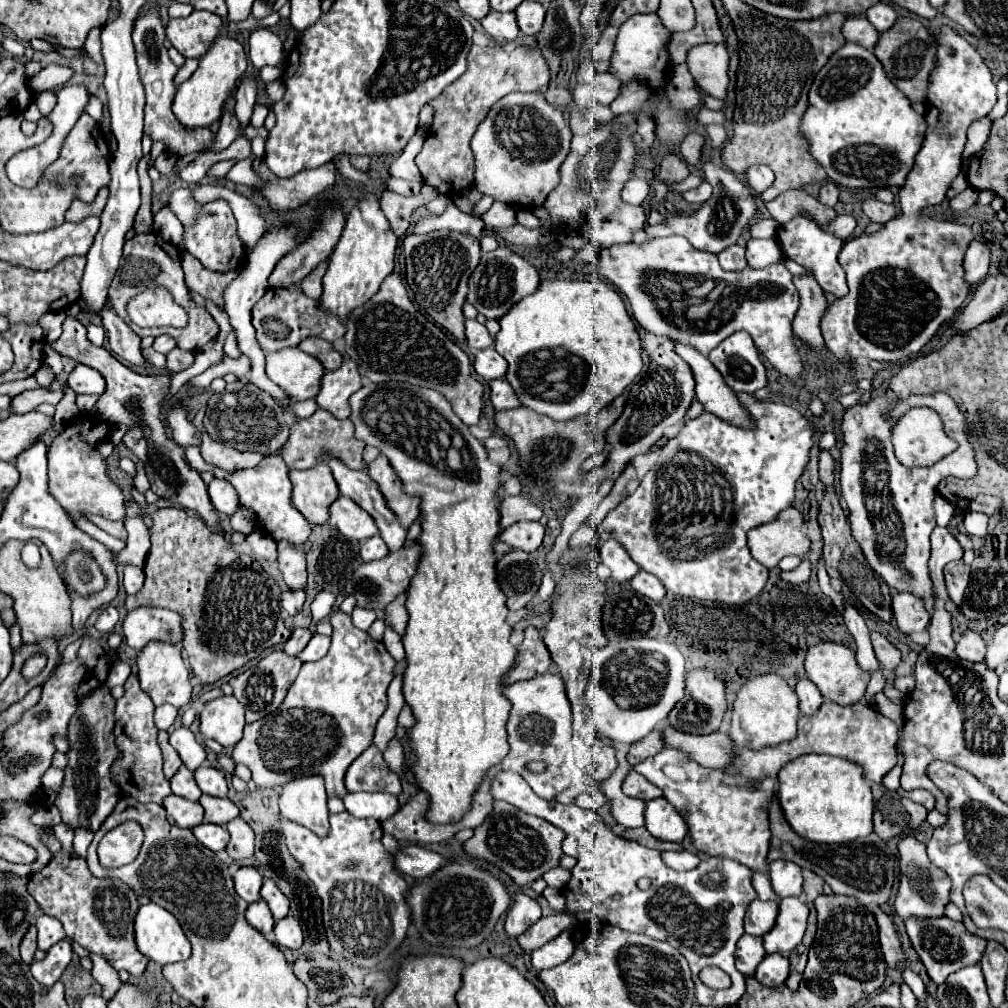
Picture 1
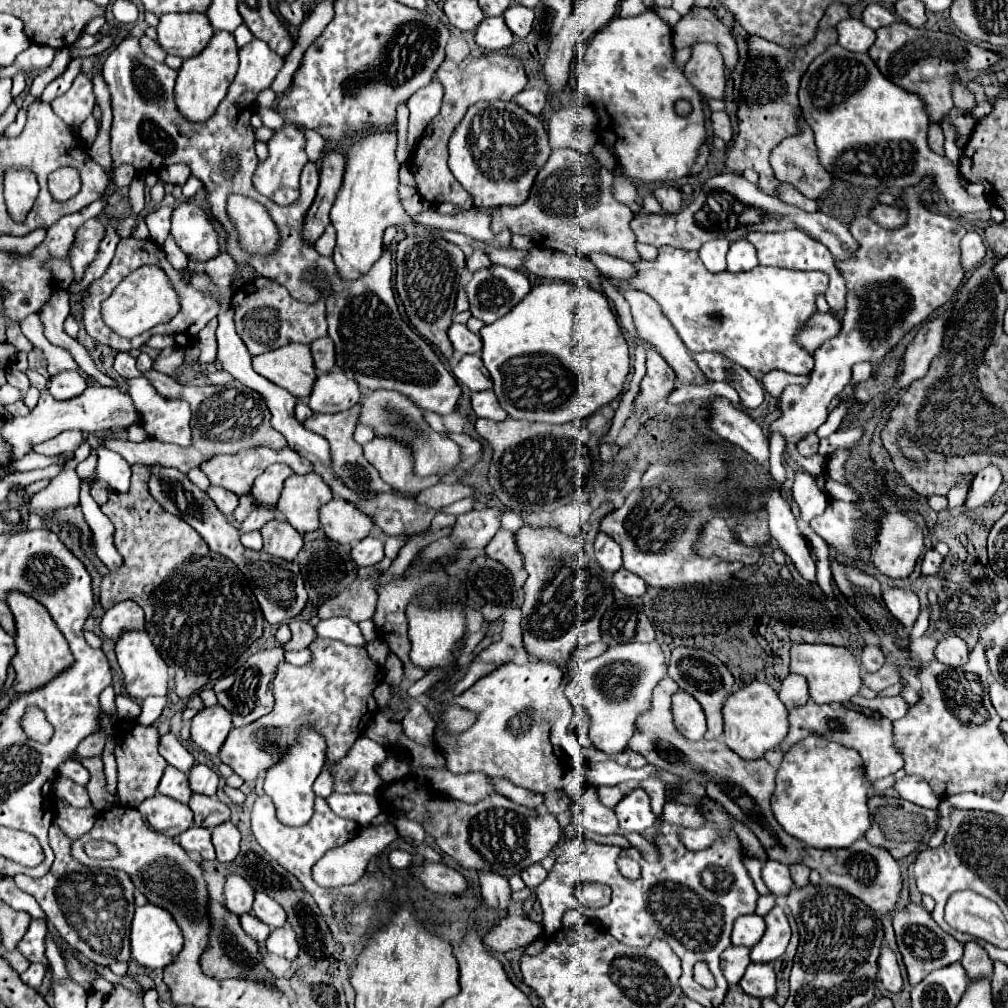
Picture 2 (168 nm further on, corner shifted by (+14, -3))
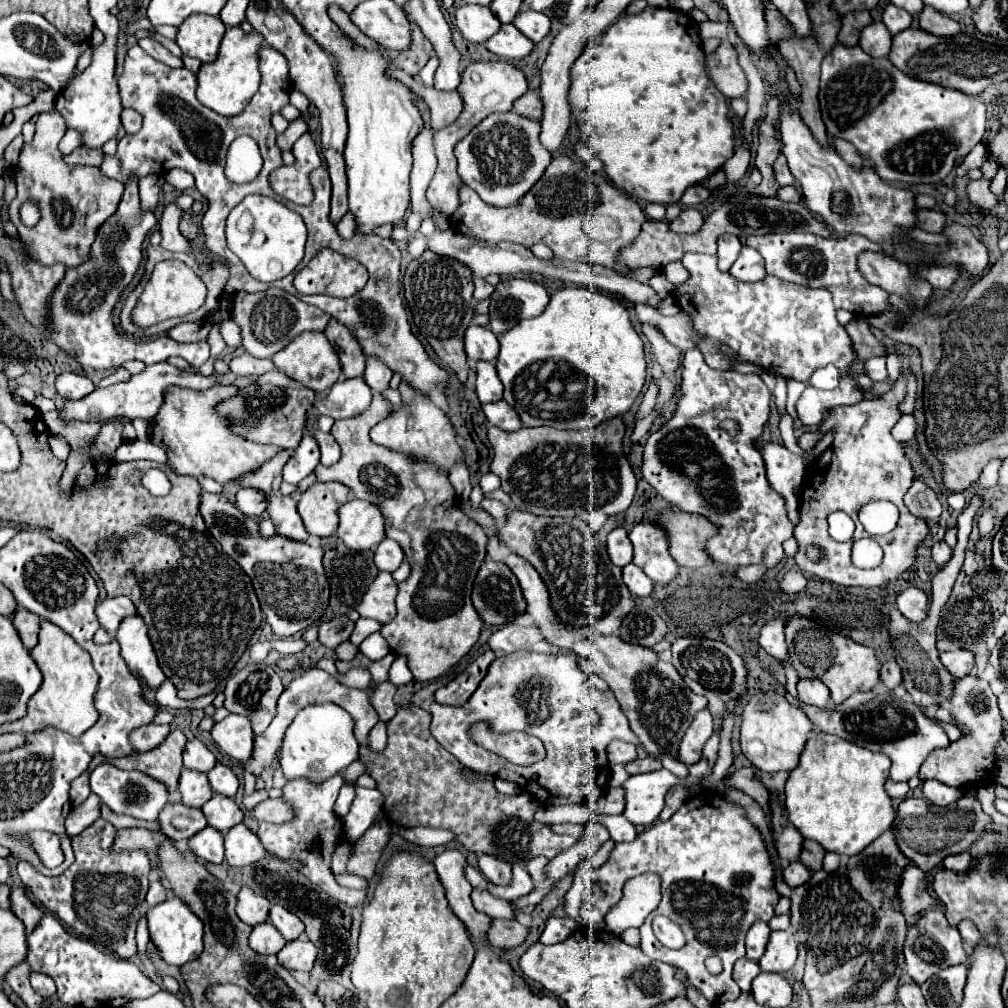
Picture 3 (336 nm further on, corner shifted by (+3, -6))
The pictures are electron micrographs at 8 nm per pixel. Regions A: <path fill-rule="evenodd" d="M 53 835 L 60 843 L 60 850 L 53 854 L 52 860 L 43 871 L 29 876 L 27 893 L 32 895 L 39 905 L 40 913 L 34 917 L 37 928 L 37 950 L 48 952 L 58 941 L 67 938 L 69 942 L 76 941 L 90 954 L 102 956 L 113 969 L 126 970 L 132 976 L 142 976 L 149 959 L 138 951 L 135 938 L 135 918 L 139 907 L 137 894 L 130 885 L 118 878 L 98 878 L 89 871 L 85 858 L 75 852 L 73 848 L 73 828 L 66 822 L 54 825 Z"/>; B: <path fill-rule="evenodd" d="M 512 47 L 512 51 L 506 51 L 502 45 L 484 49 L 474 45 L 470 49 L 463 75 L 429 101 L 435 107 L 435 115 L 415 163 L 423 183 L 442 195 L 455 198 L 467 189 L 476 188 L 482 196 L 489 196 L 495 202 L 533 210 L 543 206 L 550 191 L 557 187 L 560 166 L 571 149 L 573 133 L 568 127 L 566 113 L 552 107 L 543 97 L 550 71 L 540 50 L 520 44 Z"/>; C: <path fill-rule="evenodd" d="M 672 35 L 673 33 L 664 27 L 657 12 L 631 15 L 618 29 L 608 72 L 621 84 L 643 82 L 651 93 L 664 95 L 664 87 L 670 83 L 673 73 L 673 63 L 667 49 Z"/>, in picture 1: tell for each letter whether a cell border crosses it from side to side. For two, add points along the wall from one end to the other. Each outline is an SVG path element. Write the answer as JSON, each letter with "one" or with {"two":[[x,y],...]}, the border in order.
{"A":{"two":[[40,913],[50,914],[54,917],[61,924],[66,937]]},"B":{"two":[[541,91],[510,92],[488,109],[469,140],[474,161],[472,175],[475,187]]},"C":"one"}

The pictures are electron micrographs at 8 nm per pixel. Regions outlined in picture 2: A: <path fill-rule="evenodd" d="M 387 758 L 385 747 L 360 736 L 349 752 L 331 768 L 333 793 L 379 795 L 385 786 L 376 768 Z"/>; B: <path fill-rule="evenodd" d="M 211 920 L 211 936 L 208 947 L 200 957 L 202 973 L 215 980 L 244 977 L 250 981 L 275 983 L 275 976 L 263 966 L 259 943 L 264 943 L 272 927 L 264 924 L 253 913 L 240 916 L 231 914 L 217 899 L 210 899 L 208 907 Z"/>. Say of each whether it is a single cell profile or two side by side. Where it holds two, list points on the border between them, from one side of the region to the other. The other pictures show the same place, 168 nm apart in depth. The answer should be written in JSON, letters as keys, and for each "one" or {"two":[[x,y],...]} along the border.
{"A":"one","B":{"two":[[239,916],[240,927],[258,943]]}}

